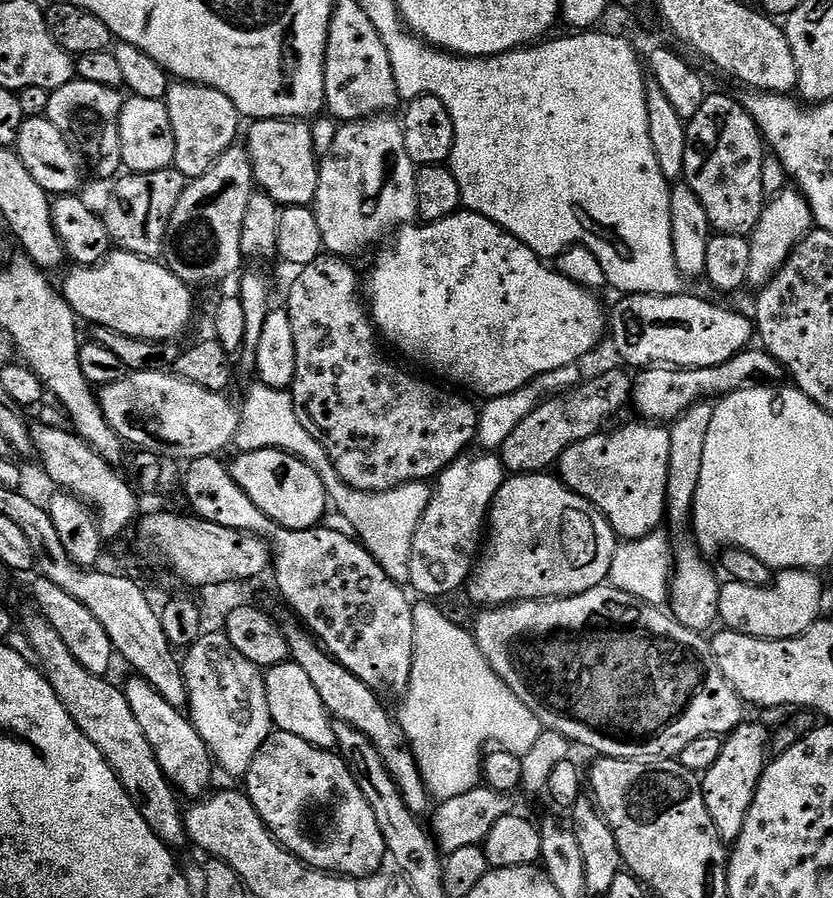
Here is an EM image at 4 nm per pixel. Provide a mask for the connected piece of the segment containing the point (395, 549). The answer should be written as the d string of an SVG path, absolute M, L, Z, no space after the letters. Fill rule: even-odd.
M333 479L327 485L327 489L334 508L336 504L337 510L352 523L351 531L358 537L359 543L376 559L378 566L382 566L384 573L394 581L407 581L414 534L431 496L429 485L423 480L415 480L392 488L388 492L373 494L356 492L342 481Z

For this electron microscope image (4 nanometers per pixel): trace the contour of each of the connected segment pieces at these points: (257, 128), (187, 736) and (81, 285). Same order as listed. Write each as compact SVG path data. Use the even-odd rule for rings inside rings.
M258 120L248 132L246 153L250 161L255 187L280 206L308 206L316 198L318 174L316 157L312 153L311 130L307 123L297 120Z
M132 674L129 677L129 680L122 684L122 691L134 714L134 722L138 722L138 730L146 738L152 757L160 767L160 773L181 797L182 795L203 797L205 795L203 792L207 790L208 783L212 780L214 761L208 755L208 748L197 734L196 728L181 709L170 706L166 698L157 694L156 687L144 679L143 675Z
M116 250L98 264L80 266L72 271L76 272L65 278L64 288L62 287L64 301L72 307L81 321L89 320L93 326L107 328L130 340L161 342L160 340L178 339L192 320L192 296L188 293L191 292L189 285L182 283L168 267L155 259Z

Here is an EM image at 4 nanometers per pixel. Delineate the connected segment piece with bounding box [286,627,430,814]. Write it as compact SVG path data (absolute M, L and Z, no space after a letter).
M299 627L296 628L286 632L291 663L302 668L304 675L310 680L314 690L318 692L318 698L322 698L329 717L341 724L348 724L353 731L360 732L368 740L368 743L374 749L375 755L388 769L388 774L392 777L393 783L396 784L396 790L409 811L413 814L426 811L428 804L430 805L430 797L424 787L424 780L420 777L416 759L413 758L407 747L402 746L402 733L397 721L393 717L392 720L388 717L387 710L380 705L378 700L380 698L373 689L367 688L359 678L354 674L350 674L350 670L346 670L338 661L333 660L327 652L323 651L319 643L309 639Z

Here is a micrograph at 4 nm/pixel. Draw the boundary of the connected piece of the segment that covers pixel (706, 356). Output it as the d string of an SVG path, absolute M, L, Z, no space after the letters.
M625 295L610 312L610 340L616 352L636 370L653 366L713 368L745 351L754 340L754 324L740 312L719 308L696 296Z

